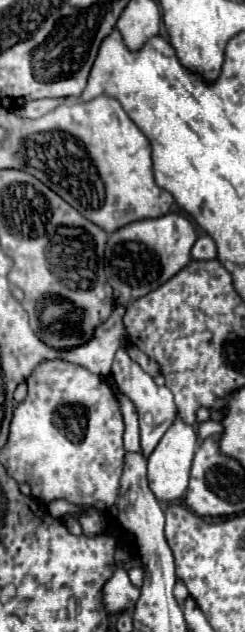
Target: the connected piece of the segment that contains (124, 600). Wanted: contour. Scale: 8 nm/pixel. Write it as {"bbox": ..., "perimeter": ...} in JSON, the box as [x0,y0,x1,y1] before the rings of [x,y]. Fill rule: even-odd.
{"bbox":[104,569,140,613],"perimeter":[[[116,569],[104,587],[104,607],[110,613],[132,611],[138,601],[138,595],[140,589],[132,585],[128,573],[124,569]]]}

